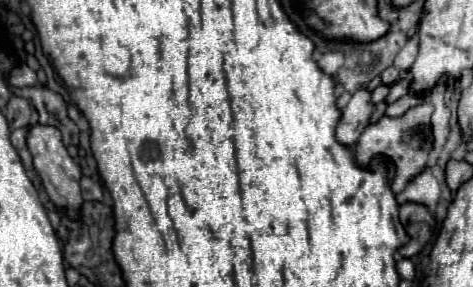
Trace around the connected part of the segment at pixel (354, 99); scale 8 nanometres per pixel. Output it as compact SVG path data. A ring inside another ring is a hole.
M365 88L357 90L351 96L347 108L341 112L341 120L335 130L339 144L351 148L357 142L357 138L361 136L361 132L365 130L365 126L369 124L369 116L373 110L373 106L369 104L369 98L371 98L371 94Z

